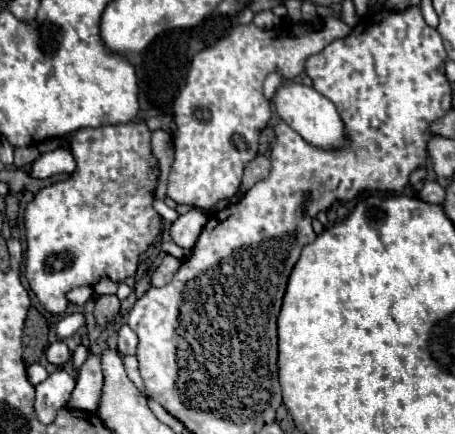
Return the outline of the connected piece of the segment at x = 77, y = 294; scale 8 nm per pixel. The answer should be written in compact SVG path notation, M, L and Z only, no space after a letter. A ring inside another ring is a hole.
M84 286L84 288L72 288L66 298L75 305L82 306L88 302L88 298L92 296L92 288L90 286Z

